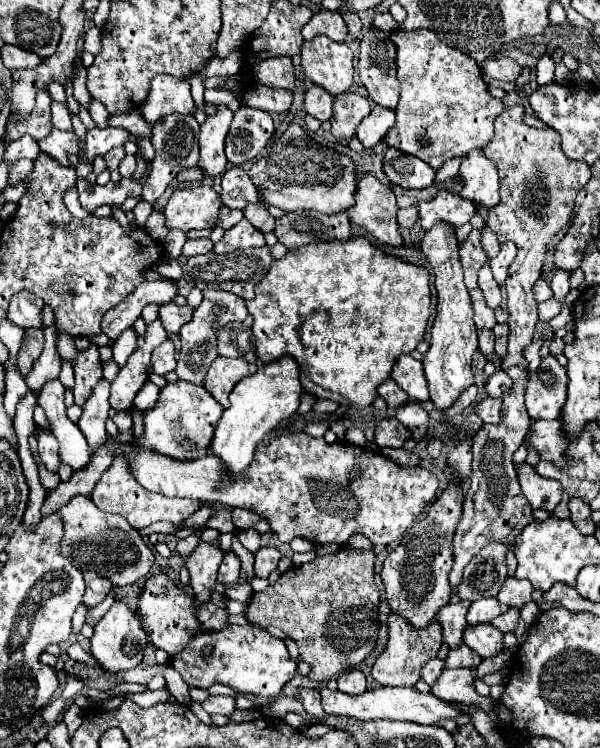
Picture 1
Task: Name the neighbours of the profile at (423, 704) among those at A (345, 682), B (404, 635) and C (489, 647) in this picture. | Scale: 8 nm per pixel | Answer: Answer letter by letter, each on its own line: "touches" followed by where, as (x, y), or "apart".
A: touches (351, 694)
B: touches (398, 685)
C: apart

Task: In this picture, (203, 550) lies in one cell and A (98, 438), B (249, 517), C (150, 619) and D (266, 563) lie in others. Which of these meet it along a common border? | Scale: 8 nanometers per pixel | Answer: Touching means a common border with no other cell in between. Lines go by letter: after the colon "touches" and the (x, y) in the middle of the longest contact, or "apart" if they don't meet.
A: apart
B: apart
C: touches (198, 603)
D: apart

